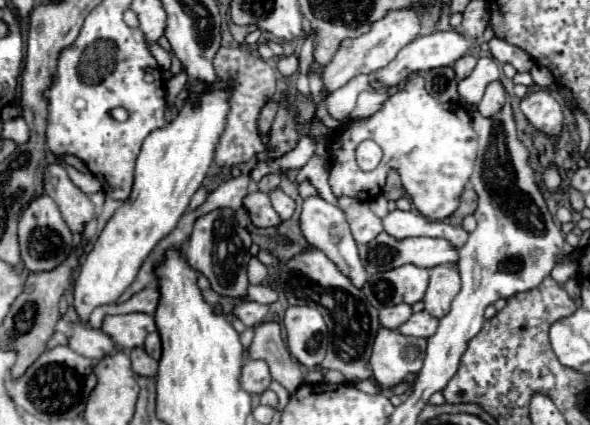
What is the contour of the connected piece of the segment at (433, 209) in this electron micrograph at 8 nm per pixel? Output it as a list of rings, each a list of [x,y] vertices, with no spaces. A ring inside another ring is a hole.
[[[412,74],[374,116],[350,120],[332,134],[329,184],[335,196],[352,196],[366,202],[380,194],[388,172],[396,170],[418,212],[430,220],[444,220],[458,208],[460,194],[472,176],[476,148],[478,140],[472,118],[462,104],[444,104],[432,98],[424,88],[424,78]],[[362,140],[374,140],[384,150],[384,162],[376,170],[363,171],[356,162],[355,148]]]

